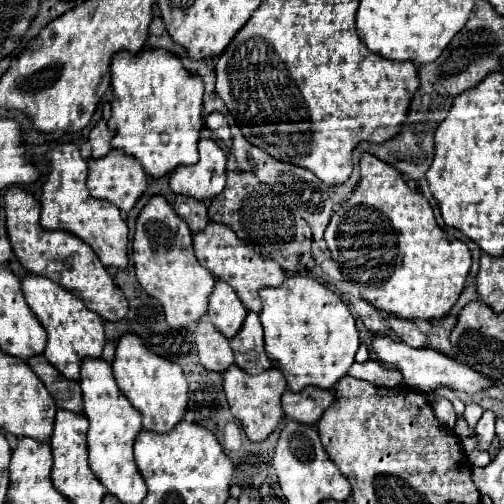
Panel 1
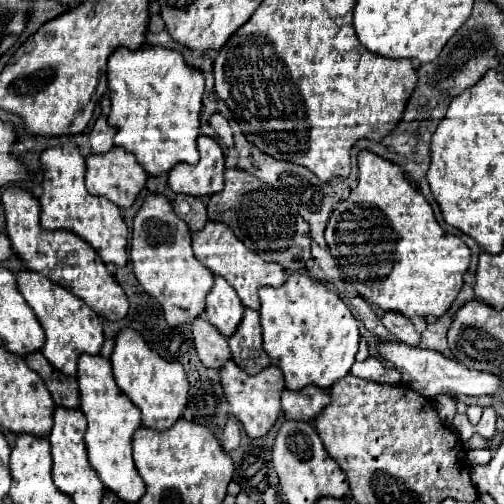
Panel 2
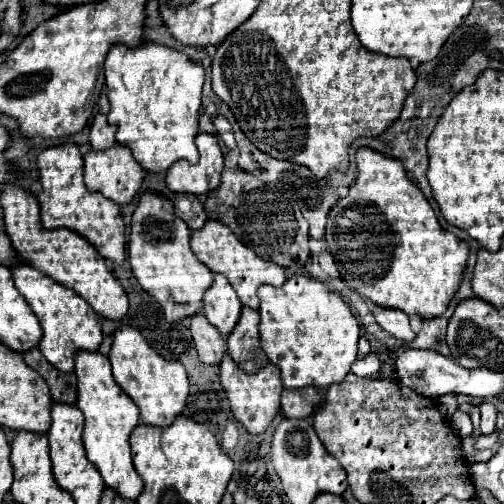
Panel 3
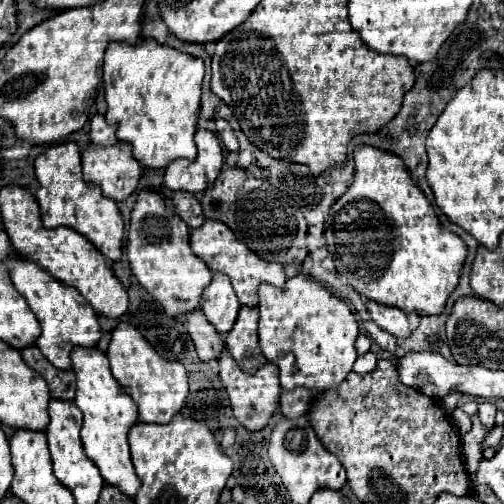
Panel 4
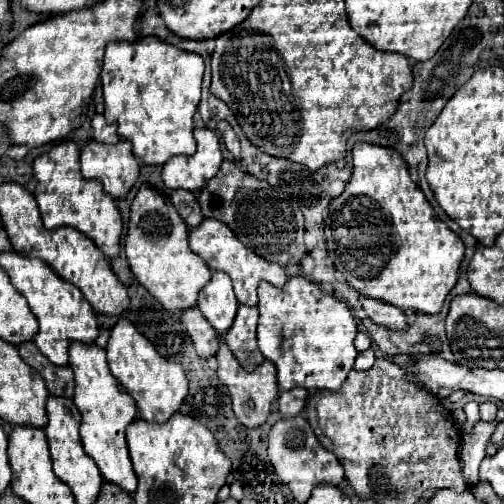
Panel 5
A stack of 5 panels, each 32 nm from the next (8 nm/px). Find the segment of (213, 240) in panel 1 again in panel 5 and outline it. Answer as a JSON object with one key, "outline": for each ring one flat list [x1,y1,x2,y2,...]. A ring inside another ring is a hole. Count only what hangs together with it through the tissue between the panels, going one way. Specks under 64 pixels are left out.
{"outline":[[206,218,198,228,190,230,190,248,192,248,192,252,196,252,208,264,210,270,226,272,232,278,234,292,236,292,236,298,238,298,240,304,246,304,246,306,256,306,258,304,256,288,258,288,258,284,262,280,266,280,266,282,270,282,274,286,282,286,286,282,286,274,284,274,284,268,280,264,268,262,268,260,260,258,258,254,254,254,220,220]]}

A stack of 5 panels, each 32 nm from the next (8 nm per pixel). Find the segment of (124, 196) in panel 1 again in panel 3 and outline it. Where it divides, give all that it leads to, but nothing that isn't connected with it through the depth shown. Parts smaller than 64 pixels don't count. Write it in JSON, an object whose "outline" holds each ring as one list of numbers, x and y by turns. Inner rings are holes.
{"outline":[[116,144,114,148,108,148,104,152,90,150,84,156,84,182,90,192,100,192,108,200,116,202,118,206,124,206,132,202,132,198,138,194,142,182,144,182,144,170,142,166,134,160,132,152,126,146]]}

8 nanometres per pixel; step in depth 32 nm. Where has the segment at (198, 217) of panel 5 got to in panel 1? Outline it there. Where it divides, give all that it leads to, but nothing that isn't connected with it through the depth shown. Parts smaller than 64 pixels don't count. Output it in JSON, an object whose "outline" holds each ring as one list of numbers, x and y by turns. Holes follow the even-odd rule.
{"outline":[[176,196,174,210,188,224,188,228,192,232,200,232,208,224,208,208,204,202,198,202,198,200,186,198,186,196]]}

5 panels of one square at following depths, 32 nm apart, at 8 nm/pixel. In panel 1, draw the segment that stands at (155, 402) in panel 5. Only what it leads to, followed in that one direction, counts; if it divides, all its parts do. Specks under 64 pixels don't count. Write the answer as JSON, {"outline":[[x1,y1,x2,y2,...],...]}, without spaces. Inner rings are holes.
{"outline":[[124,334,116,346,116,358,112,362,118,388,128,396,130,404,142,414,142,426,150,432,168,432,184,416,188,404,188,382,178,364,164,360,150,352,140,338]]}

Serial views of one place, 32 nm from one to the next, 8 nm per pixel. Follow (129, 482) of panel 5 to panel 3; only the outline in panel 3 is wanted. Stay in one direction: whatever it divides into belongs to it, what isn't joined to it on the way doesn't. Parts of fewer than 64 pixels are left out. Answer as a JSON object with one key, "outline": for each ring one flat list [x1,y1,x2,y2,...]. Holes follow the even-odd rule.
{"outline":[[78,352,76,354,76,376,78,376,78,402,76,406,84,412,86,426,84,426,84,446,88,460,100,472,104,484,126,500,136,500,142,490,142,478,134,470,132,454,130,454,130,434,140,424,140,412,136,404,126,396,126,392,116,384,110,360,100,352]]}

